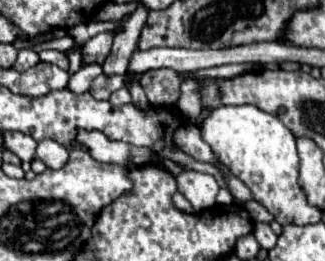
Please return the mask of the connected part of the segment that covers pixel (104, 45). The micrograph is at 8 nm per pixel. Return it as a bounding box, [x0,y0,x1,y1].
[81,33,113,65]

